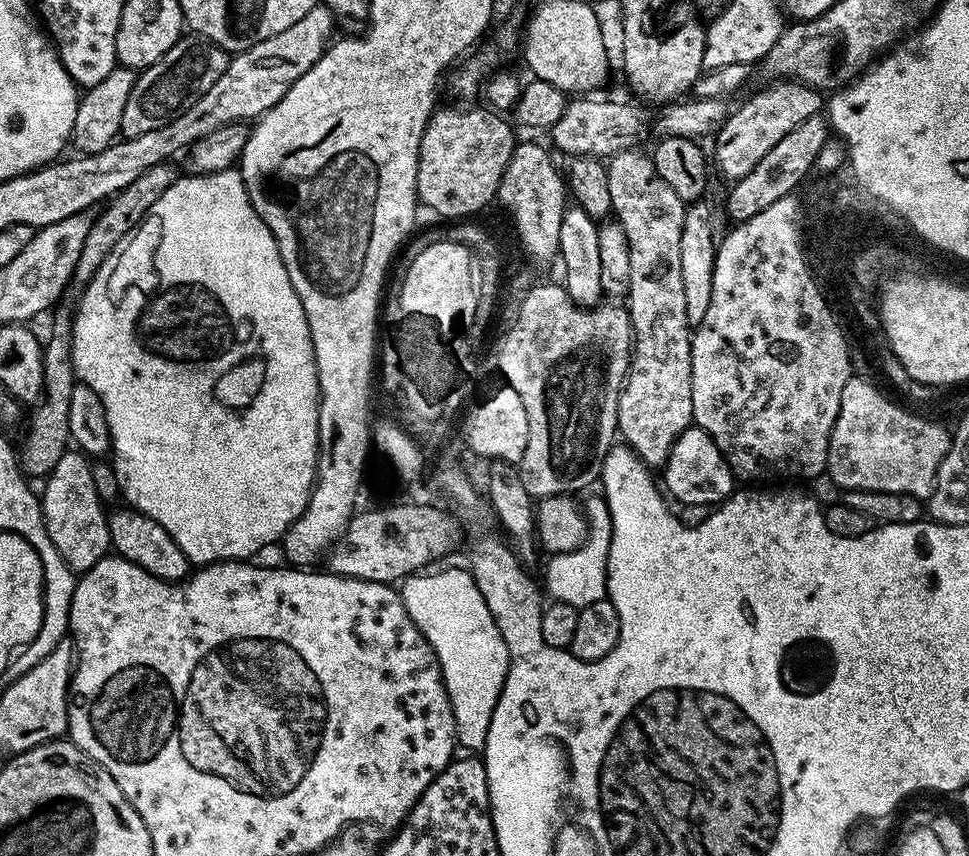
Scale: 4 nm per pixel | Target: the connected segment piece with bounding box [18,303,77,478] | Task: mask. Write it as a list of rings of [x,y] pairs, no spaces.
[[[61,303],[55,309],[56,317],[52,320],[52,337],[43,341],[44,350],[44,394],[39,404],[31,409],[32,417],[28,420],[28,440],[20,445],[18,459],[21,471],[28,477],[47,477],[52,472],[62,454],[70,444],[70,390],[77,383],[76,371],[72,366],[72,321],[74,308]]]

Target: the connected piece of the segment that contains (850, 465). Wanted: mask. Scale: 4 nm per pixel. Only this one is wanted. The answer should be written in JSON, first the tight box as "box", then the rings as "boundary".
{"box":[826,378,952,502],"boundary":[[[850,378],[846,382],[846,386],[842,386],[842,402],[838,406],[838,418],[834,422],[830,442],[828,443],[828,467],[826,471],[830,477],[834,478],[834,482],[842,490],[878,490],[879,492],[889,492],[890,494],[910,494],[914,498],[921,500],[921,502],[927,501],[936,485],[938,466],[942,466],[942,458],[946,458],[946,454],[952,445],[952,432],[949,429],[944,429],[940,424],[935,424],[932,420],[923,420],[922,417],[915,416],[914,413],[907,412],[904,408],[899,408],[894,401],[887,400],[870,381],[856,379]]]}

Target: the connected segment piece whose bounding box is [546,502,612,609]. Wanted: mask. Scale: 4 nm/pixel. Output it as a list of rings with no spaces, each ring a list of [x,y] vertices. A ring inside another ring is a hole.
[[[597,502],[597,504],[592,504],[589,508],[586,508],[586,519],[588,522],[588,538],[584,541],[580,547],[575,548],[573,552],[557,552],[555,555],[551,557],[552,560],[548,564],[548,590],[546,586],[546,592],[552,595],[551,599],[553,601],[562,603],[562,604],[569,604],[570,606],[574,606],[575,608],[582,609],[586,606],[590,606],[590,602],[598,602],[599,600],[605,599],[607,590],[608,590],[608,551],[610,550],[610,538],[612,537],[612,519],[610,518],[610,510],[608,509],[607,504],[603,502]]]

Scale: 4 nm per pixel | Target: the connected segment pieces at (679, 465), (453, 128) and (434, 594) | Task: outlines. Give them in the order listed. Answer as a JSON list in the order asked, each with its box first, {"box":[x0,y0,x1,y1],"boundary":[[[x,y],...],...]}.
[{"box":[662,426,734,506],"boundary":[[[695,426],[686,429],[674,442],[662,469],[662,475],[664,475],[663,487],[667,495],[680,504],[719,506],[734,491],[731,466],[724,461],[724,455],[718,450],[714,438],[710,438],[706,430]]]},{"box":[416,106,518,218],"boundary":[[[468,106],[465,112],[437,107],[422,134],[416,194],[423,207],[425,204],[444,216],[440,218],[472,218],[491,200],[493,203],[502,174],[518,143],[503,115],[487,107],[472,107],[476,106]]]},{"box":[399,568,508,750],"boundary":[[[448,568],[445,572],[431,572],[407,577],[399,589],[400,597],[404,599],[410,618],[418,626],[420,633],[430,642],[440,663],[444,685],[448,691],[448,700],[452,703],[452,713],[456,719],[456,738],[459,747],[468,748],[464,750],[480,750],[486,742],[490,718],[494,714],[494,706],[498,706],[498,698],[506,682],[508,673],[506,642],[498,626],[494,626],[490,606],[486,606],[482,594],[478,594],[478,586],[474,582],[471,571],[464,569],[463,572],[460,568]]]}]

